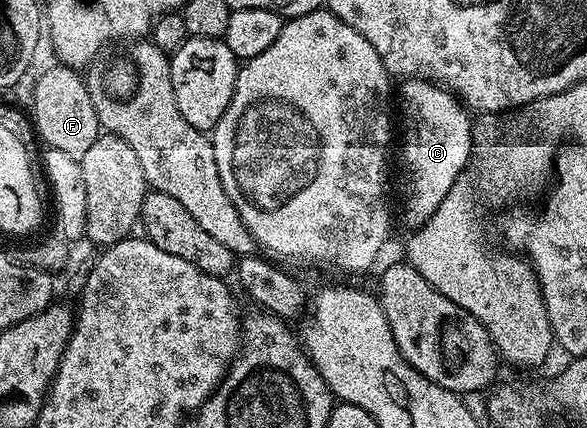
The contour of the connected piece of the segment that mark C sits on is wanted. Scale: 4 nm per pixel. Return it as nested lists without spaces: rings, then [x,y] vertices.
[[[406,78],[402,84],[402,124],[400,120],[400,140],[402,136],[402,168],[406,171],[406,201],[402,204],[402,220],[407,229],[422,228],[440,210],[440,202],[448,198],[448,190],[456,181],[463,179],[466,163],[471,163],[475,151],[475,125],[470,125],[471,113],[467,111],[455,93],[431,84],[429,80]]]

